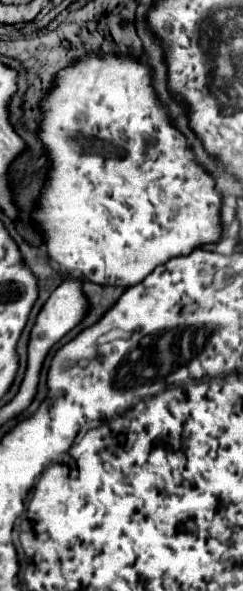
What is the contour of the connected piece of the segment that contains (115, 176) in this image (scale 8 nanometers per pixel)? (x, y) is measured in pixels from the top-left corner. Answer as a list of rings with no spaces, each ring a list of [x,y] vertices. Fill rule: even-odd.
[[[91,55],[89,59],[77,63],[75,67],[67,67],[59,73],[57,83],[51,89],[49,99],[45,99],[41,103],[41,109],[43,109],[45,119],[39,123],[39,137],[45,145],[45,149],[49,151],[53,169],[49,171],[49,181],[47,181],[45,189],[41,191],[39,209],[35,209],[33,219],[39,221],[39,225],[43,229],[49,257],[55,263],[59,263],[63,269],[67,269],[67,271],[77,269],[85,275],[85,279],[89,279],[91,283],[99,283],[99,285],[105,285],[105,283],[135,285],[135,283],[143,281],[157,265],[165,263],[167,259],[177,257],[177,255],[187,255],[193,249],[197,249],[199,245],[213,243],[219,239],[219,235],[221,235],[221,223],[219,223],[221,197],[215,191],[213,179],[197,165],[195,155],[191,153],[185,137],[171,127],[165,107],[161,107],[159,101],[155,99],[155,93],[151,87],[151,71],[145,63],[141,63],[133,57],[129,59],[129,57],[115,57],[115,55],[105,55],[105,57]]]

